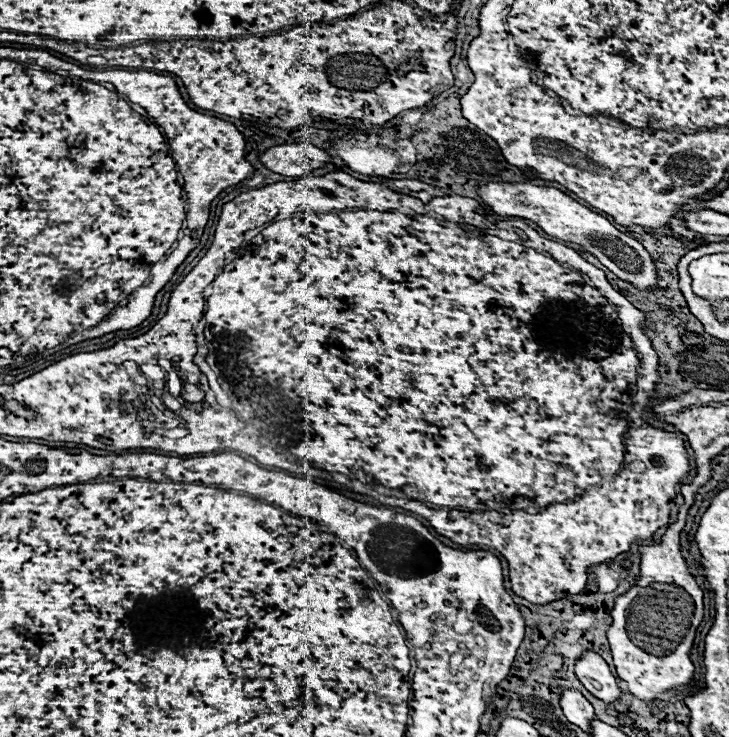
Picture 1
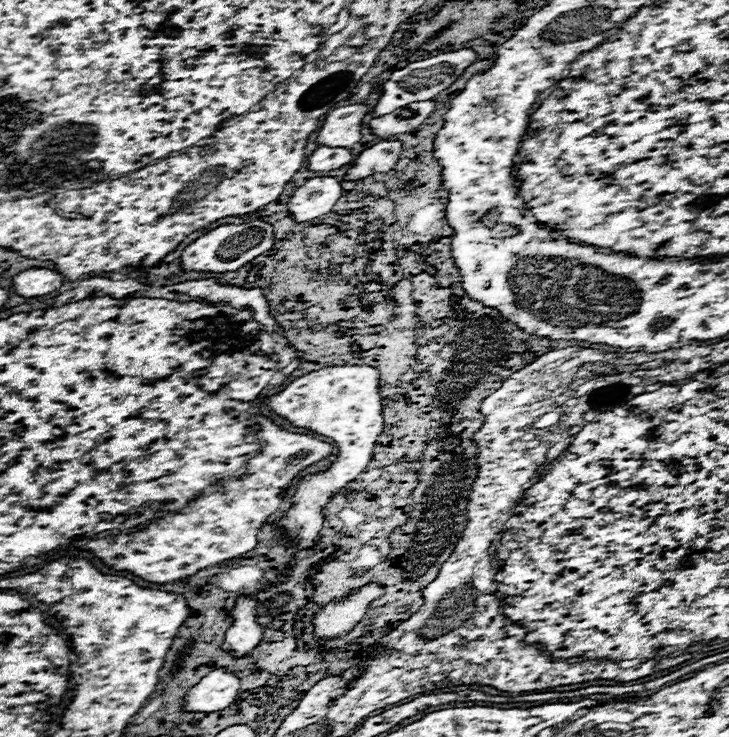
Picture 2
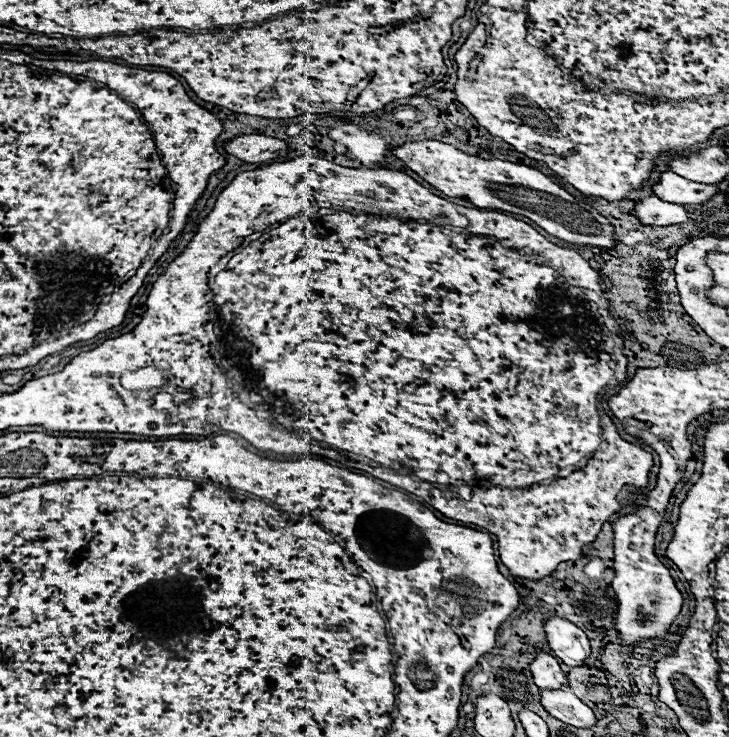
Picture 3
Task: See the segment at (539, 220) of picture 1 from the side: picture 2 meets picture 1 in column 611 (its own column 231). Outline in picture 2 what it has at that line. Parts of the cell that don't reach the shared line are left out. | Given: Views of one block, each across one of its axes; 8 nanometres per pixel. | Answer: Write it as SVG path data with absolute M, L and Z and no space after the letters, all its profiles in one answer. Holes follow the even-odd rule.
M254 220L244 224L222 224L218 228L208 230L200 238L196 238L182 252L182 268L184 270L204 270L204 272L230 272L248 264L252 258L264 254L274 246L274 228L266 220Z

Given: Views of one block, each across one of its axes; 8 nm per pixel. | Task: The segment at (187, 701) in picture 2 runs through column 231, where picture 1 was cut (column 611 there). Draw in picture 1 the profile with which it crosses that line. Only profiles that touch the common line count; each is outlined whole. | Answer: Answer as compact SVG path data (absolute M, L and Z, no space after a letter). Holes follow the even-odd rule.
M594 652L582 654L582 658L576 662L576 676L588 692L606 704L616 704L622 696L622 690L618 688L610 666Z

